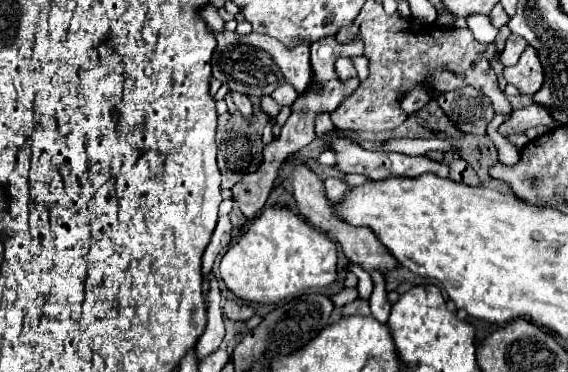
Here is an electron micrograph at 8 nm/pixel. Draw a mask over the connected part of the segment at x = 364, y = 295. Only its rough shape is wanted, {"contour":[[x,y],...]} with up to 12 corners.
{"contour":[[357,265],[349,269],[359,277],[359,299],[369,299],[373,281]]}

